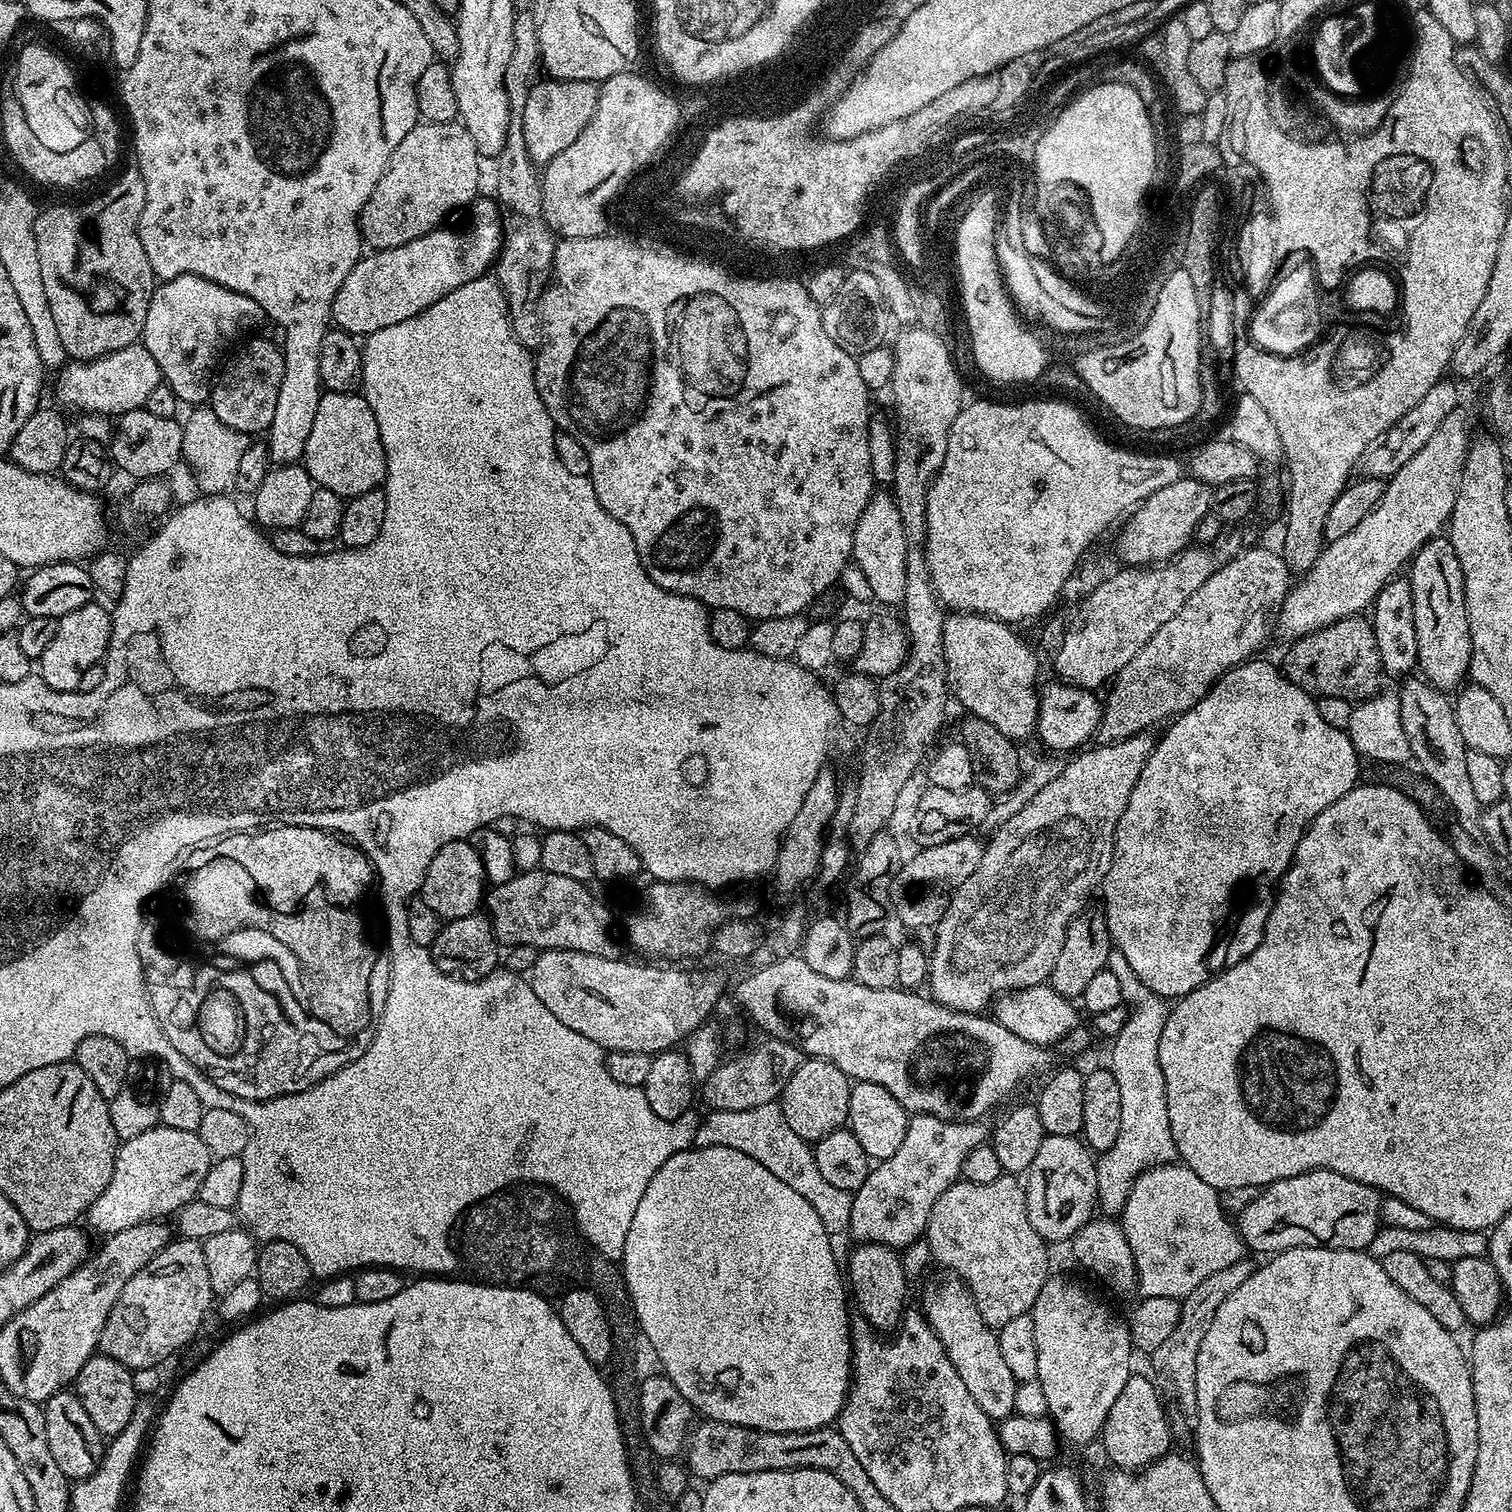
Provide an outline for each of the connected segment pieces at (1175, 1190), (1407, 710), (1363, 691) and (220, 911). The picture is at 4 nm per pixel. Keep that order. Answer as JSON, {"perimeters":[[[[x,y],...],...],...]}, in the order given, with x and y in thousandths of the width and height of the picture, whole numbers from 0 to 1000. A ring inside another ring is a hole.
{"perimeters":[[[[782,769],[766,770],[759,772],[749,782],[747,790],[745,792],[745,798],[742,802],[742,812],[745,816],[745,821],[747,821],[747,827],[751,835],[751,848],[755,858],[776,857],[782,858],[795,848],[795,845],[800,845],[811,837],[821,833],[824,823],[820,819],[817,809],[813,808],[813,802],[807,797],[807,789],[798,784],[790,774],[787,774]]],[[[931,448],[927,452],[927,455],[925,456],[927,470],[927,476],[929,487],[932,489],[932,493],[937,507],[944,516],[950,519],[953,527],[958,530],[962,540],[963,541],[962,546],[972,552],[975,557],[983,558],[982,553],[980,552],[979,538],[981,532],[979,532],[978,528],[976,527],[976,523],[972,518],[972,512],[970,511],[970,499],[971,497],[967,485],[965,485],[963,470],[960,462],[952,456],[948,454],[944,450],[938,448]]],[[[901,407],[891,407],[875,415],[869,417],[863,421],[859,421],[854,424],[849,431],[848,444],[856,454],[866,458],[868,461],[879,460],[880,462],[890,462],[895,464],[905,463],[913,457],[914,442],[911,434],[911,425],[909,422],[907,412]]],[[[144,569],[143,571],[138,572],[138,574],[132,575],[128,579],[127,585],[125,585],[124,593],[127,601],[126,612],[134,619],[145,618],[147,615],[149,615],[147,607],[153,612],[157,608],[160,610],[161,606],[167,606],[167,603],[168,610],[180,613],[180,615],[181,611],[184,614],[190,611],[192,618],[185,618],[185,621],[196,626],[196,630],[204,637],[204,642],[206,643],[208,658],[204,669],[228,685],[245,678],[247,673],[243,662],[243,650],[245,642],[247,642],[247,636],[250,634],[250,626],[245,625],[243,619],[241,619],[241,611],[235,604],[224,602],[216,595],[204,597],[202,604],[195,608],[188,608],[184,604],[176,604],[167,598],[167,583],[164,581],[164,577],[151,569]]]]}

